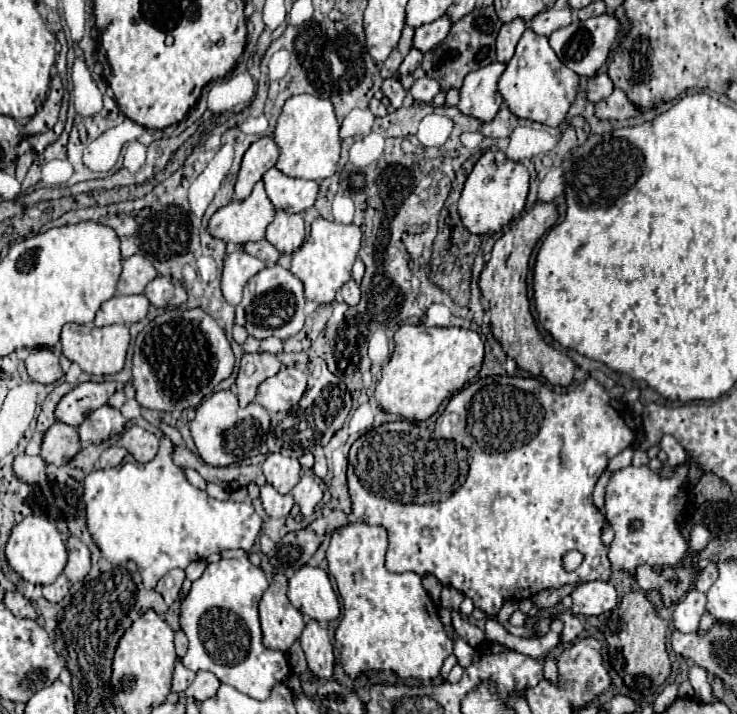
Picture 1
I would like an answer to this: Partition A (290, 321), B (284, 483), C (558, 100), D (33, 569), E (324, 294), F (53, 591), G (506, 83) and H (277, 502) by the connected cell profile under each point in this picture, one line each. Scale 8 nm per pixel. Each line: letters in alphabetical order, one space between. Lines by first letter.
A
B
C G
D
E
F
H

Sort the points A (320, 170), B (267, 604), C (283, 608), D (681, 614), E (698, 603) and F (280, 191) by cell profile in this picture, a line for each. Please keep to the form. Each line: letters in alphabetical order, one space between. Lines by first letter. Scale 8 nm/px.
A
B C
D E
F

